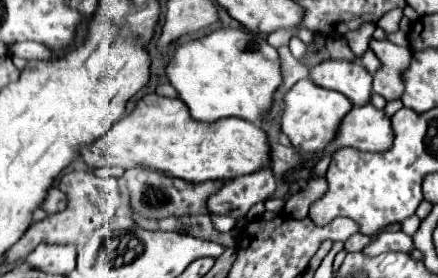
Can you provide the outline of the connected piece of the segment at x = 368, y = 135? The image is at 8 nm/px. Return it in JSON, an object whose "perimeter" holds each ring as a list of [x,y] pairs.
{"perimeter":[[[370,103],[364,107],[354,107],[340,123],[336,139],[328,145],[322,159],[314,165],[318,175],[324,175],[332,153],[340,147],[354,147],[360,151],[386,151],[392,145],[392,127],[384,111],[374,109]]]}

